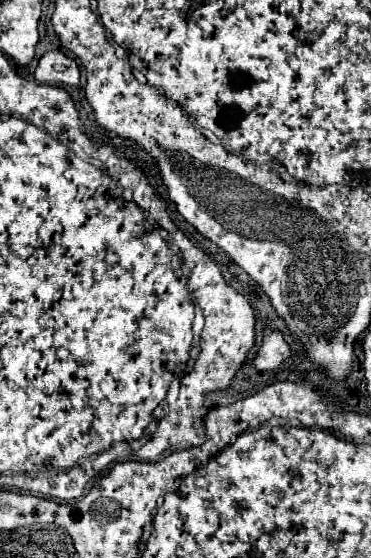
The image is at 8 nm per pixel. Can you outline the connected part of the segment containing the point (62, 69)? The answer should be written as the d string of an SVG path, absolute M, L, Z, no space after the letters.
M47 51L35 69L35 79L47 85L79 85L79 67L77 63L63 55L61 51Z

